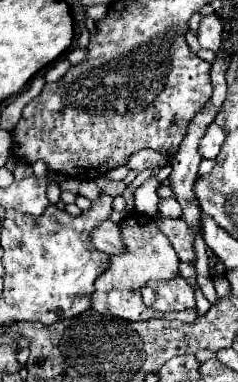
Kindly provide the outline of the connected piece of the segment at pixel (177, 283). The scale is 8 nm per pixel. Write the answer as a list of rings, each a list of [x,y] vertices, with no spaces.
[[[175,277],[167,283],[149,283],[143,287],[143,303],[157,311],[193,309],[193,287],[183,277]]]

